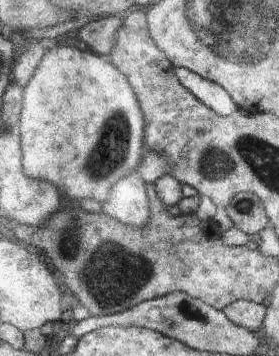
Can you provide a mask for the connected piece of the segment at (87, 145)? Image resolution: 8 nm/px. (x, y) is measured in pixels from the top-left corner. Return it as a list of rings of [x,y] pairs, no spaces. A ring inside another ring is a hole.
[[[48,44],[37,65],[33,79],[25,85],[23,109],[17,125],[21,143],[25,143],[24,171],[32,179],[41,179],[60,187],[69,202],[97,199],[105,203],[111,197],[111,187],[129,175],[143,159],[145,151],[145,119],[143,104],[137,99],[128,76],[97,53],[78,47]]]

